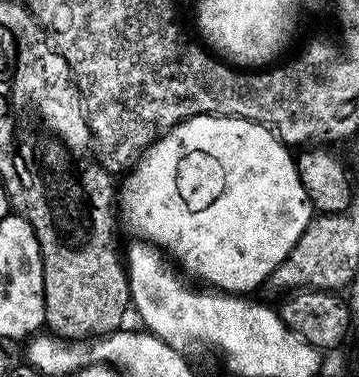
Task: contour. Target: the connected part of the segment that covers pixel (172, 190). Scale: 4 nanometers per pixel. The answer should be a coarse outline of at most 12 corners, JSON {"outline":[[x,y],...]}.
{"outline":[[191,115],[144,148],[120,218],[249,293],[315,213],[266,124]]}

